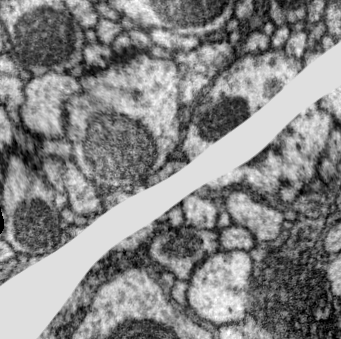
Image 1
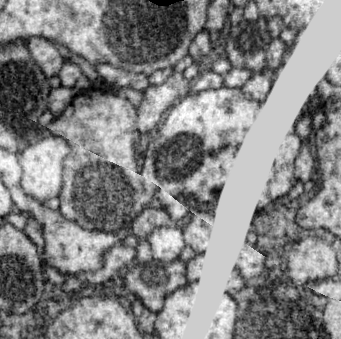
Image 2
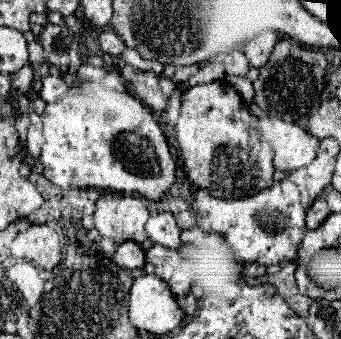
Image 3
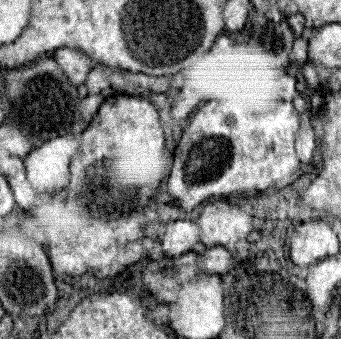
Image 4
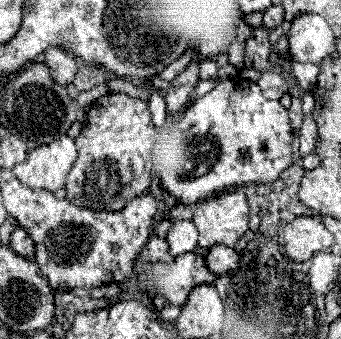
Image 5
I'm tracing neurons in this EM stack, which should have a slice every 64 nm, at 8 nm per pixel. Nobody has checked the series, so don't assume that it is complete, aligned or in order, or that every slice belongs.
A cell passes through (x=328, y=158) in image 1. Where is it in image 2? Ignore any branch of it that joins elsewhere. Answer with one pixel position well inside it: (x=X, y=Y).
(x=304, y=166)

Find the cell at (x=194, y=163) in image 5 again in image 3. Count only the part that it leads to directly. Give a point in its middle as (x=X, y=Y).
(x=99, y=140)

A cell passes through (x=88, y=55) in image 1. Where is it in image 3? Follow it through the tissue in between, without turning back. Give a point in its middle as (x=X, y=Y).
(x=244, y=88)

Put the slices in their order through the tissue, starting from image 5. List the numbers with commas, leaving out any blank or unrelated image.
5, 3, 4, 2, 1

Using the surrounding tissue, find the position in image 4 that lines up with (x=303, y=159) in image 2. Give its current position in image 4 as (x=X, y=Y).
(x=303, y=142)

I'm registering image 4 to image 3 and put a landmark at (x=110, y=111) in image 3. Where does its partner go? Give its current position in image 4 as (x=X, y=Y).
(x=230, y=116)

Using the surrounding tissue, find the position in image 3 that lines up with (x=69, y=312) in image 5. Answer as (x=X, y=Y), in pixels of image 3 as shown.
(x=282, y=290)

